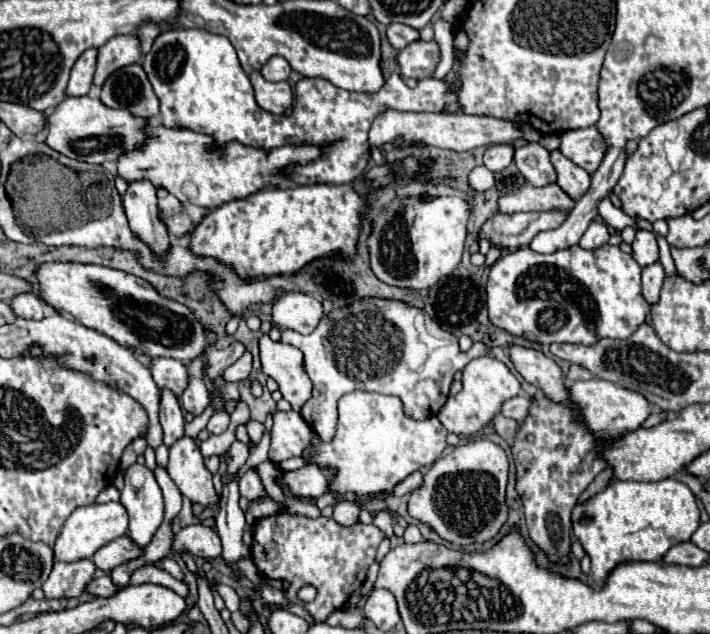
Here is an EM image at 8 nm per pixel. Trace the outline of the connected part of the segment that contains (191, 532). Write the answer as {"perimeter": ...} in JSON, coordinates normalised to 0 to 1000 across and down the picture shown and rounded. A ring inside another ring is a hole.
{"perimeter":[[[283,825],[255,834],[244,850],[244,869],[263,869],[289,885],[311,875],[311,850],[306,841]]]}

